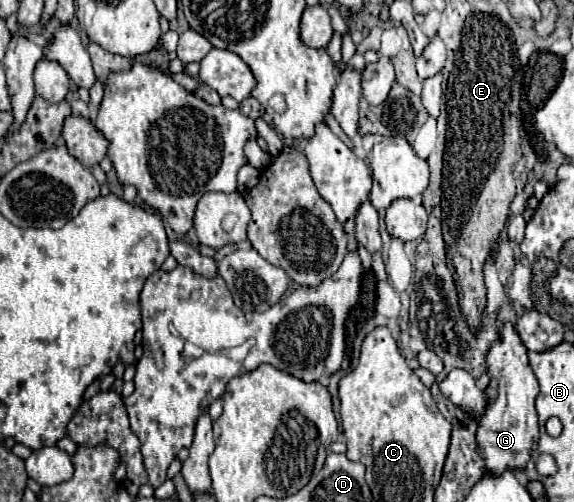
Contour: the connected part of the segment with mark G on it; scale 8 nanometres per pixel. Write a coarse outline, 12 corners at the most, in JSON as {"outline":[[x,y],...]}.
{"outline":[[511,323],[489,349],[485,469],[521,471],[539,441],[539,385]]}

